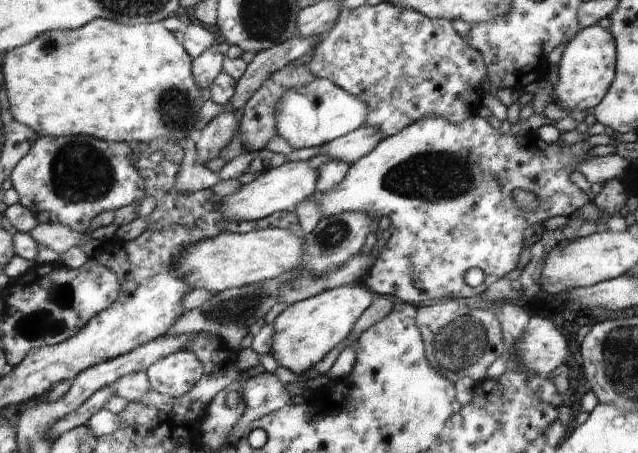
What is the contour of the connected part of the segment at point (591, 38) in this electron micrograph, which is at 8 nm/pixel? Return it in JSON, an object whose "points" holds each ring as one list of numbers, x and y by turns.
{"points":[[598,24,585,27,575,35,565,46,561,60,558,63,559,79,553,90,558,103,569,111,587,111,595,108,615,81,618,65,618,48,615,36,609,28,604,29]]}

